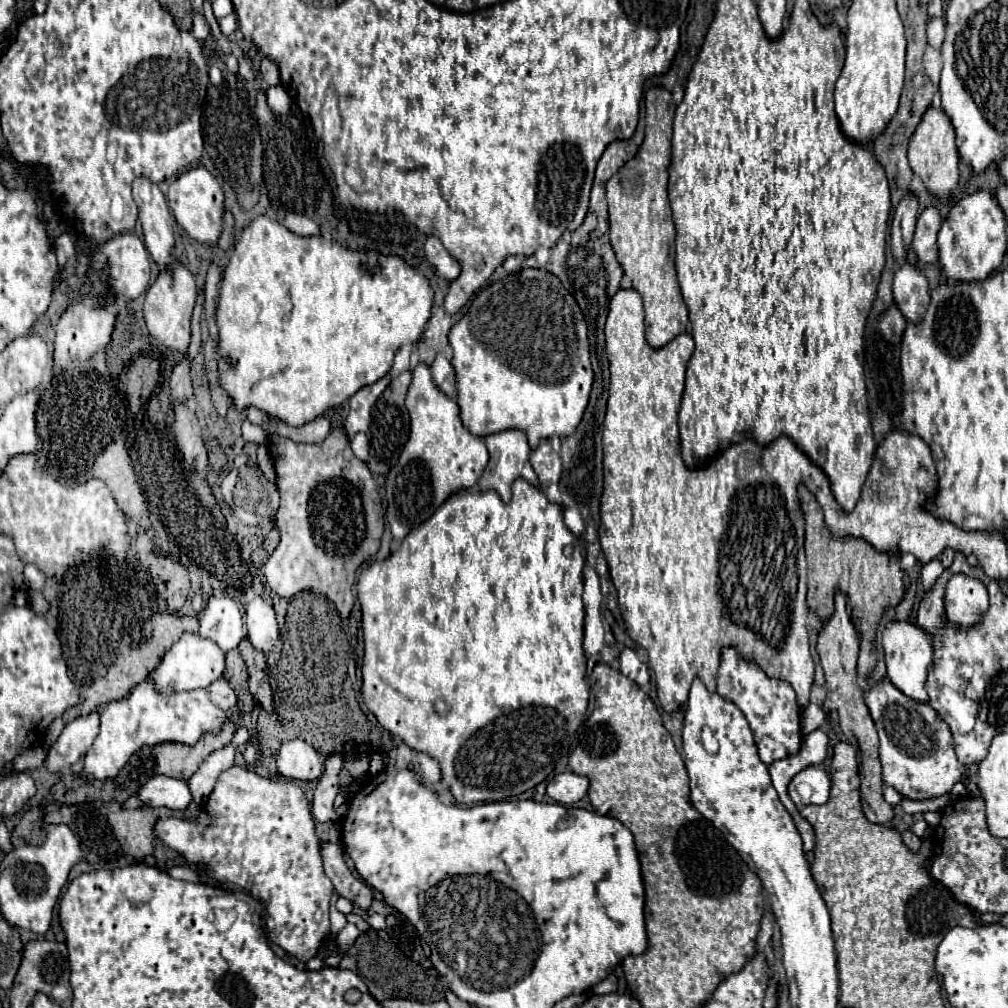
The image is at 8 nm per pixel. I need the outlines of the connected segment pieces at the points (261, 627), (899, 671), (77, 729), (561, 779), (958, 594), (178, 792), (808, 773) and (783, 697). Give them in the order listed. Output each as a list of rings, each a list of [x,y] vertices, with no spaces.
[[[261,597],[253,599],[245,611],[245,625],[251,645],[267,655],[275,641],[279,640],[279,627],[273,605]]]
[[[893,619],[883,629],[883,651],[887,663],[887,677],[891,679],[891,683],[899,691],[907,693],[911,699],[927,701],[925,681],[929,669],[933,667],[933,653],[935,653],[933,635],[913,619],[905,619],[905,621]]]
[[[91,711],[67,723],[47,753],[45,761],[47,769],[61,771],[63,767],[69,767],[77,759],[81,759],[95,741],[97,727],[99,727],[99,711]]]
[[[565,771],[553,777],[553,781],[547,785],[547,795],[561,805],[571,805],[583,799],[587,795],[587,789],[589,789],[589,779],[585,775]]]
[[[953,575],[945,589],[943,619],[961,629],[971,629],[983,621],[989,607],[987,589],[979,579],[967,575]]]
[[[155,775],[137,789],[137,799],[147,807],[169,807],[183,811],[191,803],[191,791],[183,779]]]
[[[807,767],[799,771],[787,785],[789,797],[795,805],[823,805],[829,799],[831,779],[819,767]]]
[[[727,645],[721,649],[717,693],[721,697],[735,701],[735,705],[745,713],[745,717],[755,733],[755,741],[757,741],[757,745],[761,745],[759,757],[765,765],[771,765],[773,761],[793,757],[799,753],[801,743],[803,743],[801,707],[795,699],[793,687],[787,681],[767,677],[767,673],[755,661],[743,659],[735,647]]]

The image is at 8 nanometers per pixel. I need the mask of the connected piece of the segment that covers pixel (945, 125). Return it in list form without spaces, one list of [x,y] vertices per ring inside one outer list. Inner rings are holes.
[[[929,105],[923,113],[917,129],[909,137],[907,147],[907,159],[911,169],[923,179],[927,189],[937,197],[949,197],[957,189],[957,177],[959,177],[959,153],[955,145],[955,129],[947,113],[935,105]]]

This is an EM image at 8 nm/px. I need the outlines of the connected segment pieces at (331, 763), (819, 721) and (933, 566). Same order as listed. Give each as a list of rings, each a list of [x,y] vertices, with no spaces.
[[[329,755],[325,759],[325,771],[319,777],[319,783],[313,793],[313,817],[321,823],[335,819],[333,801],[339,791],[339,769],[341,769],[341,755]]]
[[[809,703],[803,711],[803,735],[811,733],[811,729],[819,729],[825,723],[825,713],[819,705]]]
[[[933,559],[931,563],[927,563],[923,569],[921,569],[921,581],[923,581],[923,587],[925,589],[931,589],[931,585],[935,585],[935,577],[939,577],[939,573],[943,573],[943,565],[939,559]]]

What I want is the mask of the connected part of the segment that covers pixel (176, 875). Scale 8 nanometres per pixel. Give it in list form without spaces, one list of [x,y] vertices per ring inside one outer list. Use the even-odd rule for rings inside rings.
[[[171,867],[167,873],[169,873],[173,879],[183,879],[183,881],[193,881],[193,883],[199,881],[197,873],[195,873],[191,867]]]

